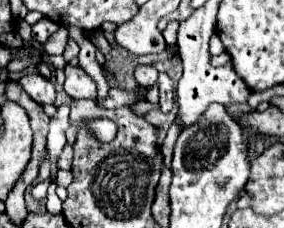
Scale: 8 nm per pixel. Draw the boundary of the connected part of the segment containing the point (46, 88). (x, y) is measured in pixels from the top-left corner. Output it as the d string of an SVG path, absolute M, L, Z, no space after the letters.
M26 74L20 78L20 84L28 92L28 96L38 104L54 104L56 88L50 78L42 74Z

